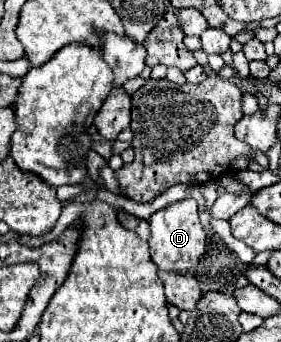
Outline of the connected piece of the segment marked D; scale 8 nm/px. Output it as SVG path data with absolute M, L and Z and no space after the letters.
M183 199L177 201L165 209L159 209L149 217L149 229L151 229L151 259L153 263L163 269L163 271L177 271L185 273L189 271L199 257L205 253L205 243L207 235L199 223L199 213L197 213L197 201L195 199Z

